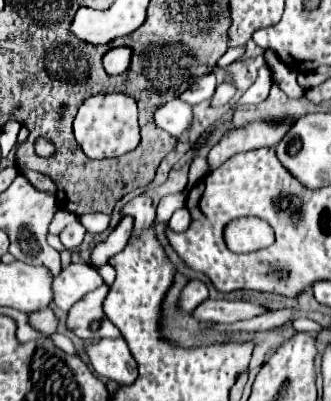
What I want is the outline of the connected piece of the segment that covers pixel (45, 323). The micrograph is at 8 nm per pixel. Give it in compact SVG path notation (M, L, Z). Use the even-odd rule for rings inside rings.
M42 309L38 313L32 313L28 315L28 323L30 327L34 327L36 331L40 331L42 335L52 335L56 331L56 317L50 309Z

